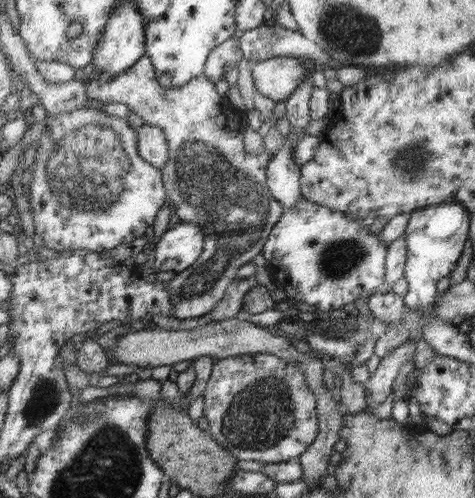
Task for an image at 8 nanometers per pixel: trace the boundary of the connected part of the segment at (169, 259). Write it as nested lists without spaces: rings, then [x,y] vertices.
[[[179,223],[156,244],[151,266],[156,273],[180,273],[198,260],[204,246],[204,234],[196,224]]]

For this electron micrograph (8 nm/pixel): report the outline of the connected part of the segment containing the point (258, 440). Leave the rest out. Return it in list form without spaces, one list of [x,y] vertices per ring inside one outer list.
[[[269,353],[218,359],[212,367],[203,394],[203,416],[209,422],[206,431],[238,460],[274,464],[299,457],[315,442],[318,434],[316,396],[307,382],[306,374],[302,372],[300,366]]]

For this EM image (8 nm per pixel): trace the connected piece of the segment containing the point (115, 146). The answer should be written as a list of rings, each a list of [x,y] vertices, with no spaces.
[[[86,107],[54,116],[47,114],[44,122],[47,127],[38,140],[40,145],[31,166],[32,181],[28,192],[35,232],[44,245],[58,253],[82,250],[104,253],[142,238],[154,224],[158,210],[168,203],[168,198],[161,169],[138,155],[136,128],[132,128],[126,118]]]

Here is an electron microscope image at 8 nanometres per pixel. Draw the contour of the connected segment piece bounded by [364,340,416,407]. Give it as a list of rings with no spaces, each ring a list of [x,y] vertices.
[[[409,340],[381,359],[376,371],[370,375],[364,385],[367,390],[370,390],[368,400],[371,407],[382,404],[393,393],[393,384],[400,368],[403,363],[413,360],[416,354],[415,349],[415,342]]]

